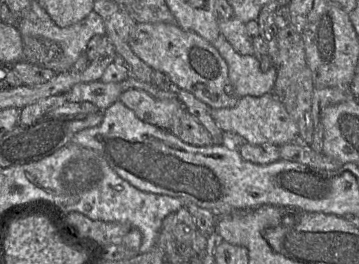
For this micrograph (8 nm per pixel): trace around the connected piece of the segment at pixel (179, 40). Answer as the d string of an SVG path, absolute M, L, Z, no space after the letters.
M162 22L137 23L129 44L144 63L166 74L176 88L189 91L210 108L232 108L237 104L239 98L232 93L226 61L198 34Z

